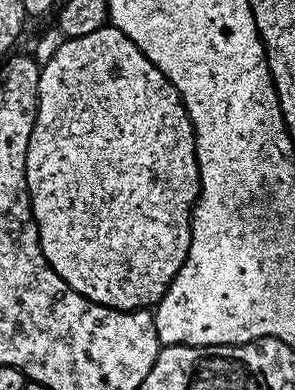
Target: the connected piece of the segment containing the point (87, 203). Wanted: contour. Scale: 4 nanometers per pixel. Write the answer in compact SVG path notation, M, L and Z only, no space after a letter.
M104 26L85 34L81 38L64 39L61 50L49 58L49 62L39 69L41 86L39 87L39 109L33 134L29 138L29 154L25 158L27 185L31 195L31 209L39 231L39 245L53 270L85 298L101 306L116 308L122 312L131 312L134 308L154 309L159 299L166 294L177 270L189 254L191 241L191 212L199 199L199 167L195 153L195 131L191 119L187 117L185 106L175 87L167 81L165 74L133 46L133 42L121 30Z

